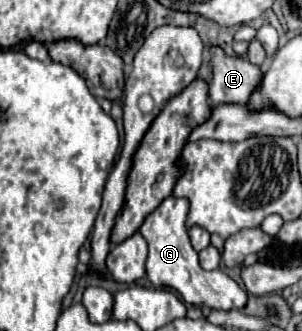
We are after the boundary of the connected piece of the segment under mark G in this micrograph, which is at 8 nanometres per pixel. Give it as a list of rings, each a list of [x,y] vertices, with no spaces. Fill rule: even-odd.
[[[167,197],[151,215],[145,217],[139,233],[149,243],[147,279],[155,287],[175,289],[187,305],[209,307],[209,309],[217,309],[217,311],[243,309],[249,301],[249,295],[247,295],[245,289],[241,289],[221,269],[213,269],[213,271],[201,269],[199,261],[197,261],[197,251],[191,247],[189,235],[187,235],[187,225],[185,225],[187,211],[189,211],[189,201],[187,199]]]

